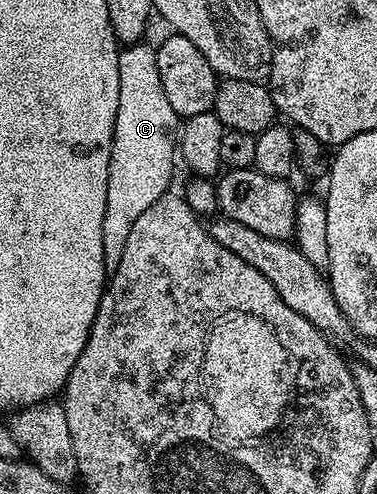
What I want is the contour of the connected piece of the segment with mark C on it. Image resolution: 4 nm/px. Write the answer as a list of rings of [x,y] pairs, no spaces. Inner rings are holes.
[[[148,42],[130,43],[121,51],[119,57],[119,113],[115,117],[115,133],[113,134],[113,144],[111,145],[111,165],[109,166],[109,176],[107,177],[107,209],[103,213],[103,257],[105,258],[106,272],[112,271],[119,265],[119,257],[123,257],[123,245],[127,245],[127,237],[131,234],[131,229],[135,221],[144,213],[150,205],[155,205],[159,197],[163,197],[170,190],[169,182],[173,179],[173,155],[175,159],[175,140],[179,135],[179,116],[175,109],[171,109],[171,104],[167,101],[167,93],[163,93],[163,85],[159,81],[159,65],[157,64],[157,53],[152,46],[148,47]]]

